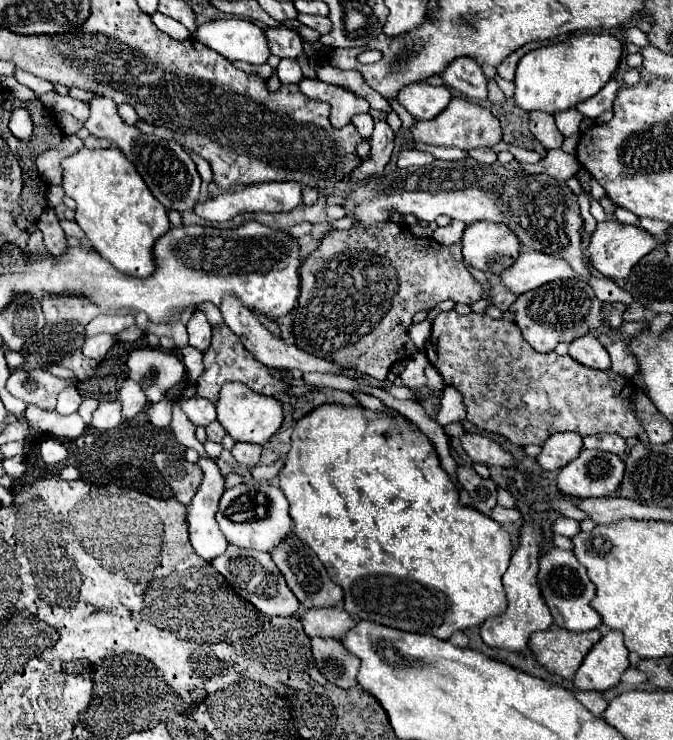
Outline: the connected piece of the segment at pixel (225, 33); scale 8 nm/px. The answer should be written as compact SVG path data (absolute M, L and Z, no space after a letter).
M225 18L197 28L195 38L223 54L227 60L243 60L255 66L267 64L271 50L265 32L247 20Z

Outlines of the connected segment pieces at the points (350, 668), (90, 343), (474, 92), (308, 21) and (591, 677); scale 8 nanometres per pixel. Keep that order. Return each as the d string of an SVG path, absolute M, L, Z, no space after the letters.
M311 638L311 652L313 652L313 660L315 666L319 668L319 672L335 686L339 688L351 688L357 684L355 676L357 676L357 668L359 668L359 660L353 658L349 652L345 652L345 648L339 644L339 640L333 638Z
M111 334L91 336L83 344L83 354L87 358L93 358L93 360L97 360L97 363L101 363L107 354L107 350L113 346L113 342L115 342L115 336L111 336Z
M457 56L455 60L451 60L445 66L445 72L441 72L441 78L447 86L451 86L467 98L487 98L487 78L481 72L479 64L473 62L473 58L469 56Z
M299 14L299 16L297 16L297 20L299 20L301 24L305 24L305 26L309 26L309 28L315 28L319 34L327 34L327 32L331 32L331 28L333 28L331 20L329 20L329 18L325 18L325 16Z
M617 630L605 632L605 636L585 656L581 668L573 678L577 690L609 690L621 682L621 674L629 668L629 650L623 644L623 636Z

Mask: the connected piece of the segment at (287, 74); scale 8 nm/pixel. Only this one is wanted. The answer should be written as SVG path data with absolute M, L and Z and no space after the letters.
M283 58L281 64L277 66L277 76L283 84L291 84L291 82L301 82L305 76L301 72L301 66L297 64L297 60L293 58Z

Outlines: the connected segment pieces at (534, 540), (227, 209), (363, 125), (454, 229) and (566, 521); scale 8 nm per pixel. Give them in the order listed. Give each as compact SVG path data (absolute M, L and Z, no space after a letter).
M523 524L517 540L519 540L519 546L511 556L511 564L509 564L507 572L503 574L503 586L505 586L505 592L507 592L509 606L501 616L489 618L481 626L483 642L491 648L499 648L499 650L507 650L507 652L527 652L531 634L535 630L549 630L553 626L551 610L545 604L541 590L539 590L539 584L537 584L543 530L541 530L539 524Z
M265 182L265 184L245 186L237 192L219 194L217 198L211 198L203 204L197 204L195 212L209 222L227 222L227 220L231 220L239 214L245 214L245 212L269 212L269 214L291 212L299 204L301 204L301 186L297 182Z
M355 114L351 122L357 126L359 134L361 134L365 140L371 138L371 132L373 132L373 124L375 124L375 120L373 120L369 114Z
M451 220L451 224L439 226L439 228L433 232L433 238L435 238L439 244L451 246L451 244L455 244L455 242L461 240L463 230L465 230L465 222L461 222L461 220Z
M559 518L555 524L553 524L553 532L555 534L561 534L561 536L567 536L567 538L573 538L581 532L579 528L579 522L577 520L571 520L571 518Z

